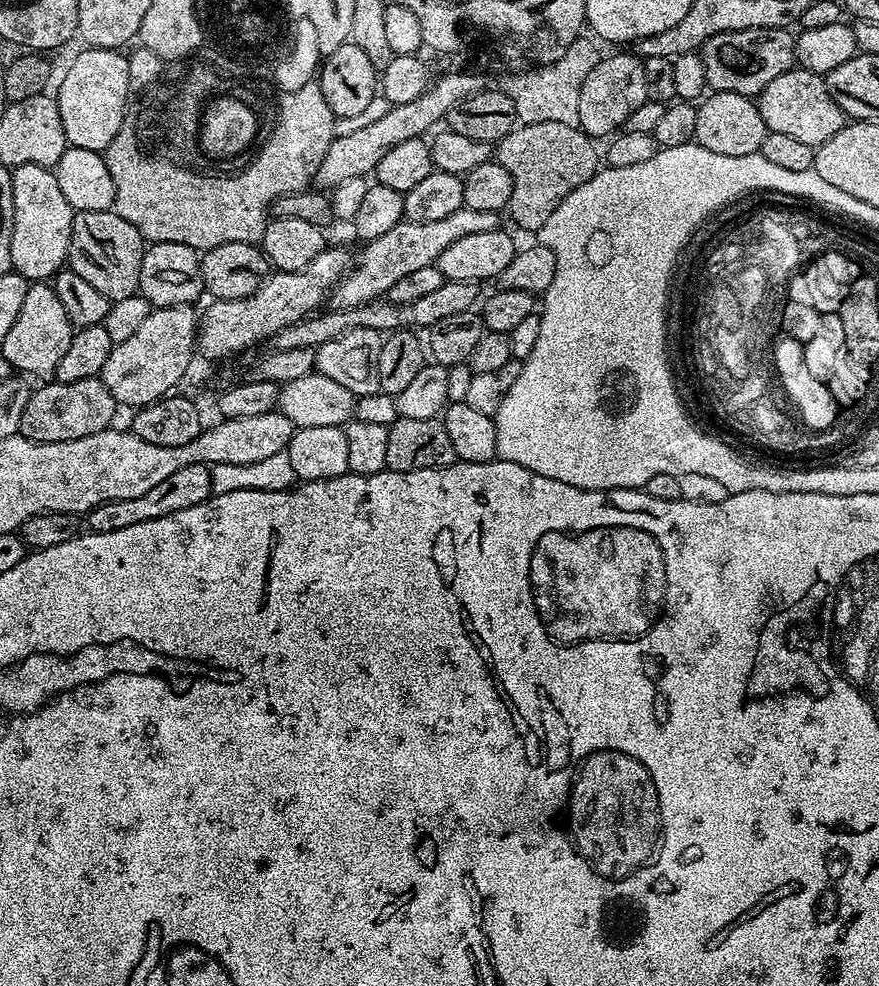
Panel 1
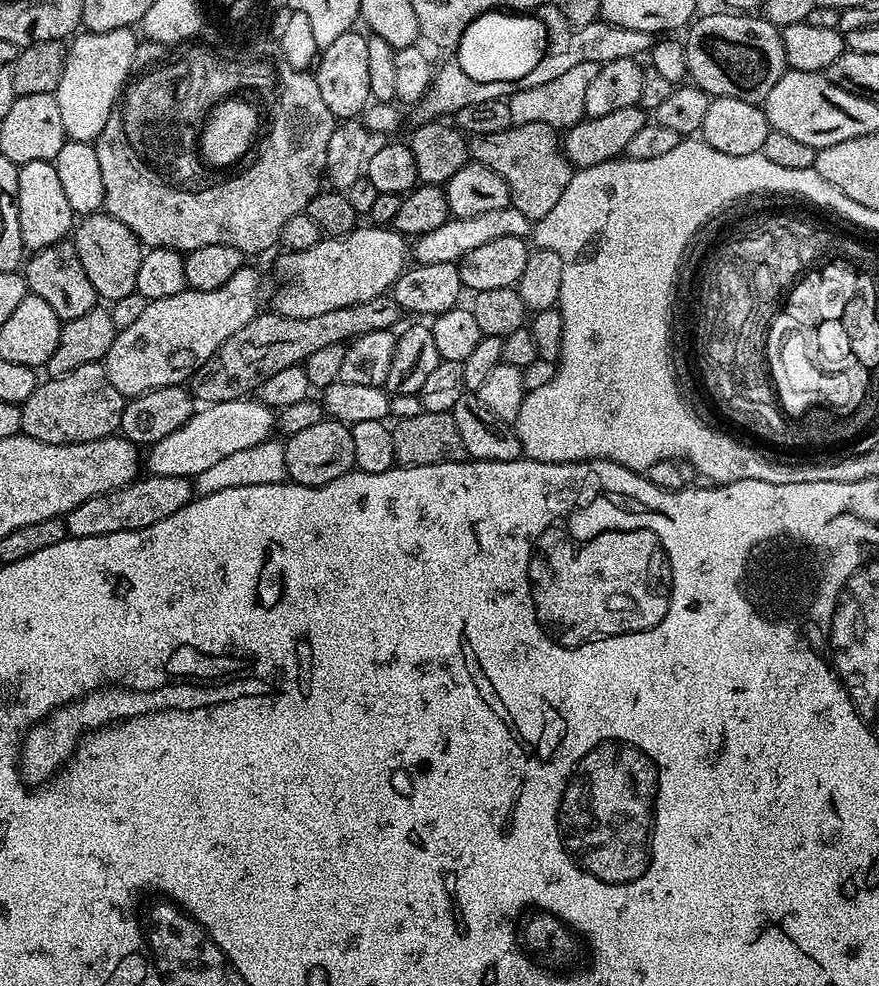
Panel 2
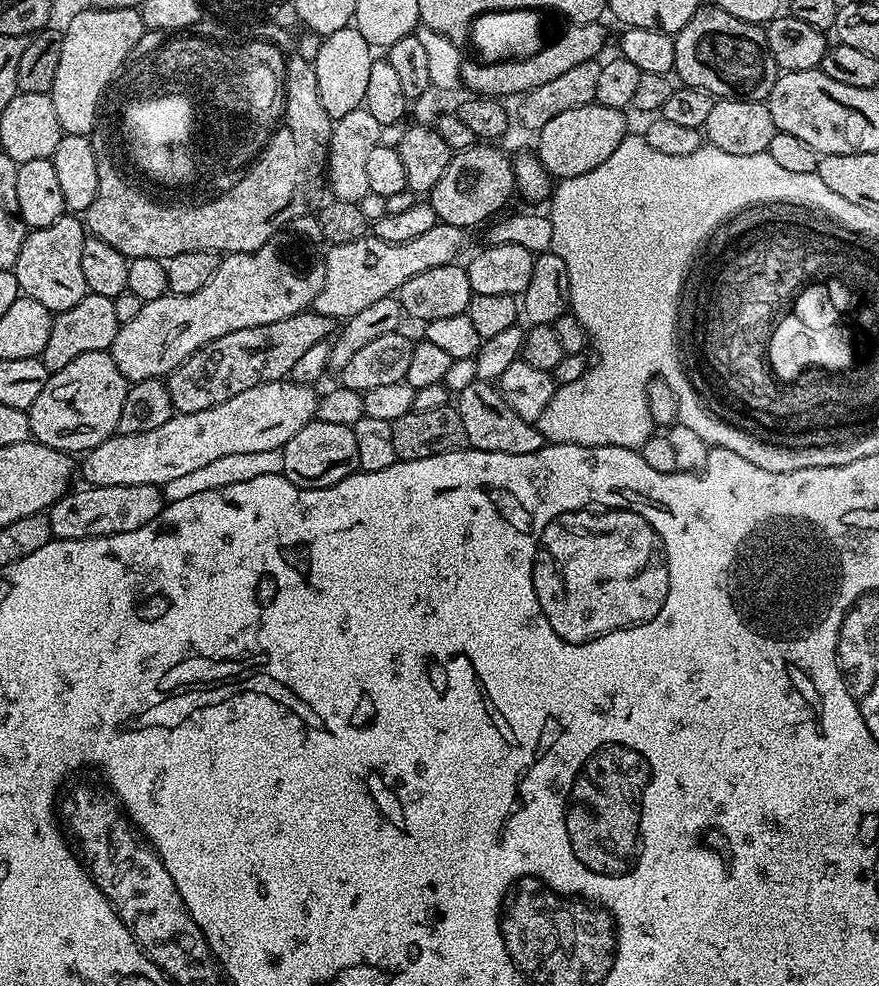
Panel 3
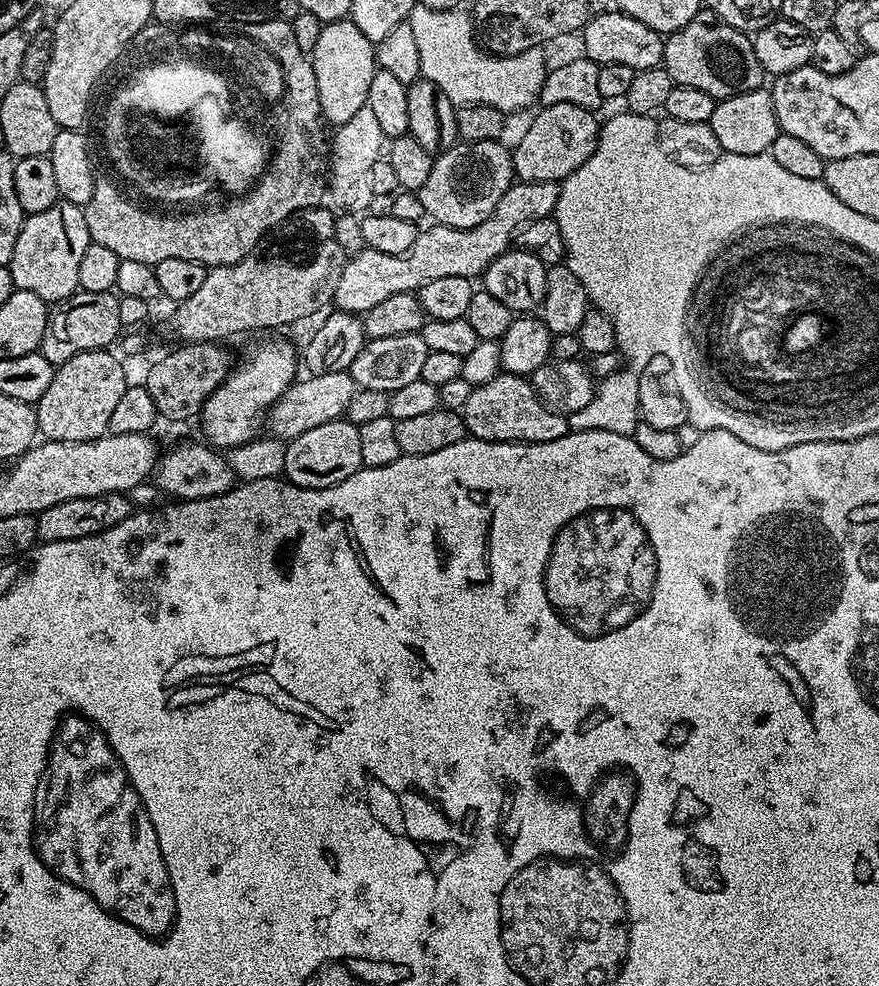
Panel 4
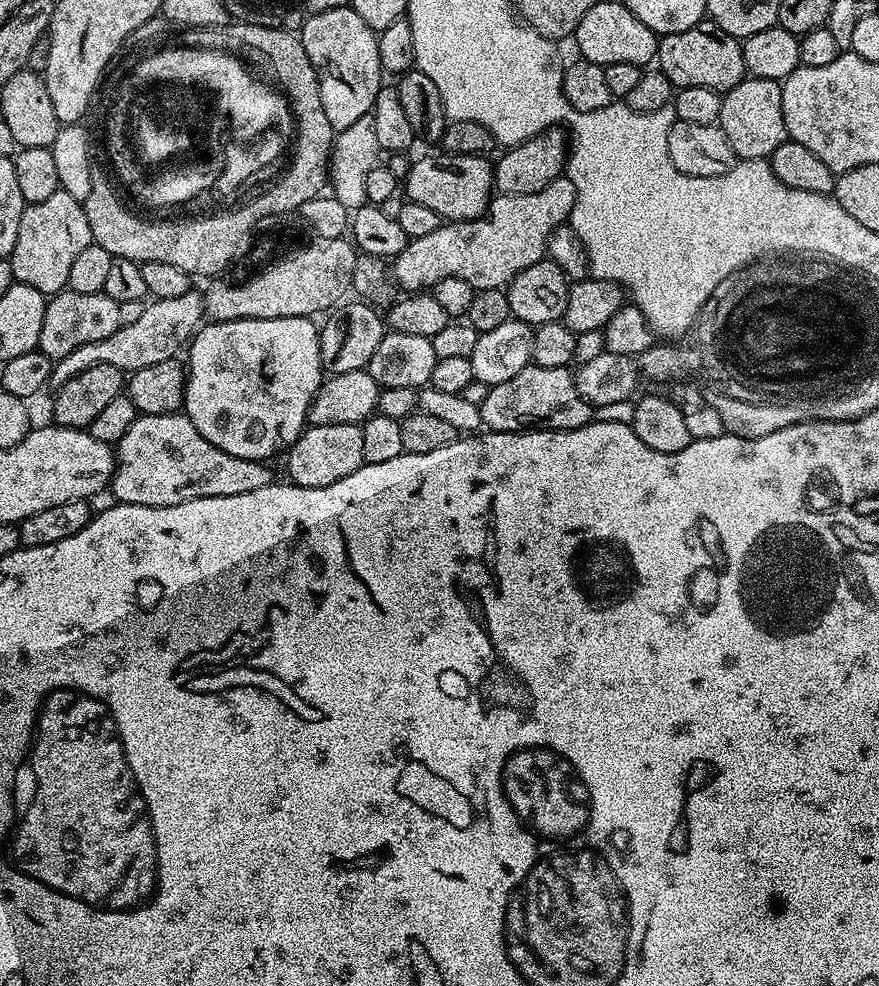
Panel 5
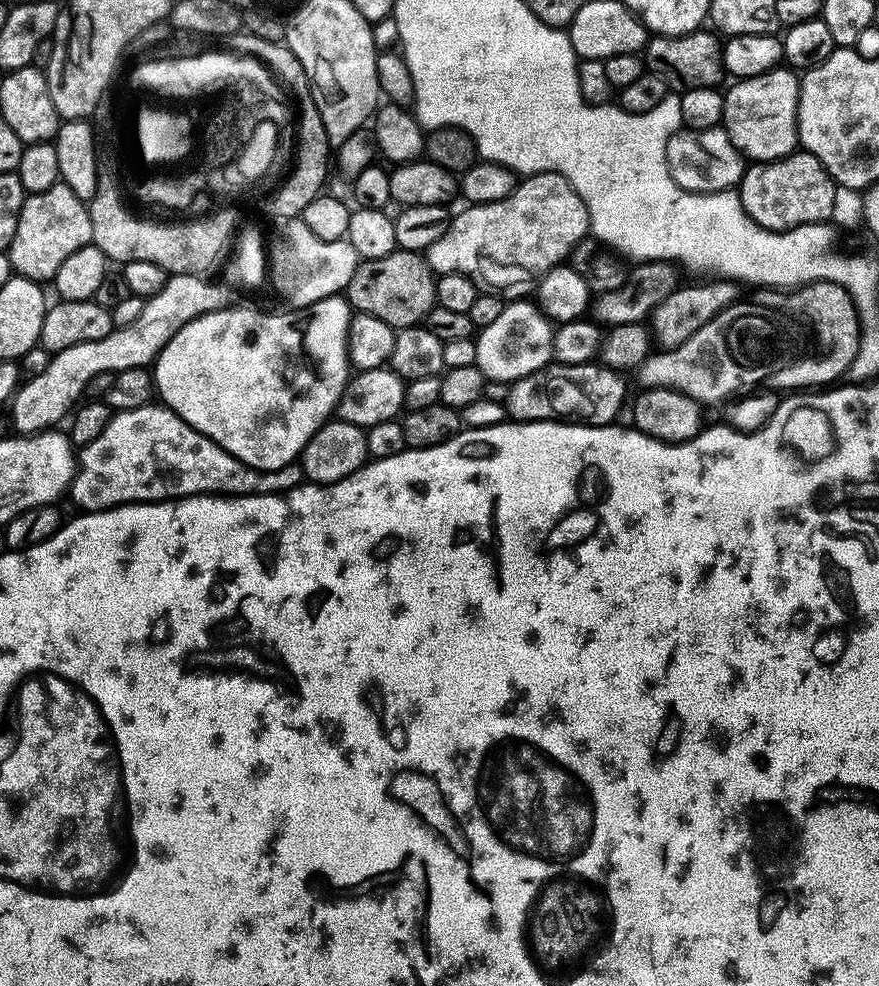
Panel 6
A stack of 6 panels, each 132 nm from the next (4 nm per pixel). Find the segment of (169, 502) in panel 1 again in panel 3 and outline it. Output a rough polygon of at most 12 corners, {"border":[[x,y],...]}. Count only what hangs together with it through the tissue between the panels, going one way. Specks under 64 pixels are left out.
{"border":[[155,484],[78,488],[46,513],[57,540],[138,530],[164,509]]}

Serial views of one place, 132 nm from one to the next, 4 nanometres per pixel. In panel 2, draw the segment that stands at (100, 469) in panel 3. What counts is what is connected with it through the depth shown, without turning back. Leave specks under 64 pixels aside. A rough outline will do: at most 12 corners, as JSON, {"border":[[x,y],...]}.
{"border":[[256,398],[193,411],[147,449],[151,475],[195,478],[269,439]]}

